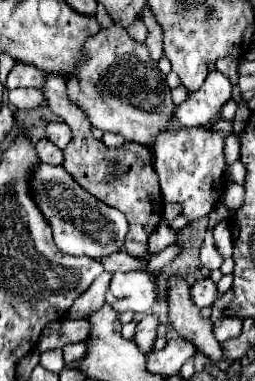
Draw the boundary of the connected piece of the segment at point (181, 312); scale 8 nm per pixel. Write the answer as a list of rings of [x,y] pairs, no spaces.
[[[169,277],[167,281],[167,303],[169,303],[169,323],[187,341],[191,341],[197,351],[205,353],[211,361],[223,361],[221,343],[213,337],[211,319],[203,319],[197,305],[189,299],[189,285],[181,277]]]

